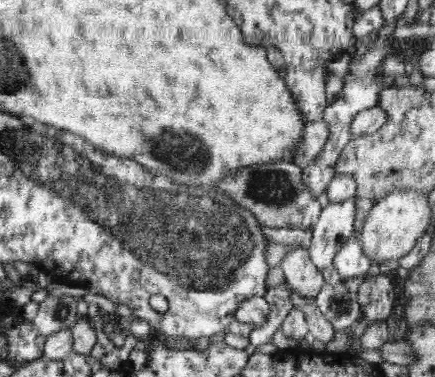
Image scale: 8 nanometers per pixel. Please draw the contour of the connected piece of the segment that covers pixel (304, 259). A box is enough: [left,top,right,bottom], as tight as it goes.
[281,245,325,302]

